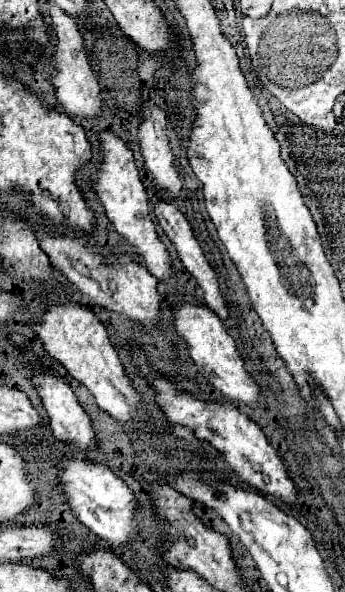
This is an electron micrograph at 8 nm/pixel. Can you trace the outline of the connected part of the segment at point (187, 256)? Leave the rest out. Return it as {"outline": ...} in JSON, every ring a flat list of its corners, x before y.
{"outline":[[160,202,160,204,154,208,154,214,156,214,158,224,164,228,164,232,168,234,168,238,170,238,172,244,176,246,182,264,184,264,186,270,198,280,198,286,204,290,206,306,208,306,220,320,226,320,226,318,228,318,228,306,226,306,226,300,224,300,224,296,222,296,222,290,220,290,220,284,218,284,218,276,216,276,214,268,208,264,208,260,206,260,206,256,204,256,204,252,202,252,202,246,200,246,200,242,194,238,194,232,192,232,192,228,190,228,188,220,184,218,184,214,182,214,176,206,172,206,172,204,168,204,168,202]]}

